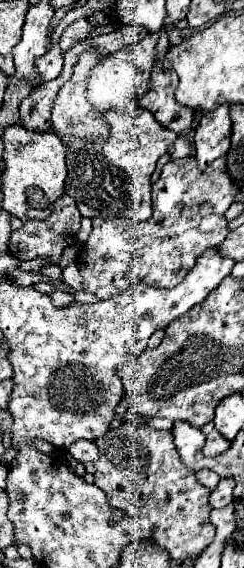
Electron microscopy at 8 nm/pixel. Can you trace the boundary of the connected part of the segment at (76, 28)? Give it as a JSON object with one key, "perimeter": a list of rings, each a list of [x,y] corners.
{"perimeter":[[[81,18],[81,20],[75,20],[73,24],[69,24],[65,28],[65,32],[61,34],[61,40],[59,40],[59,46],[63,52],[67,52],[69,48],[73,48],[77,42],[85,40],[93,30],[93,24],[89,22],[89,18]]]}

